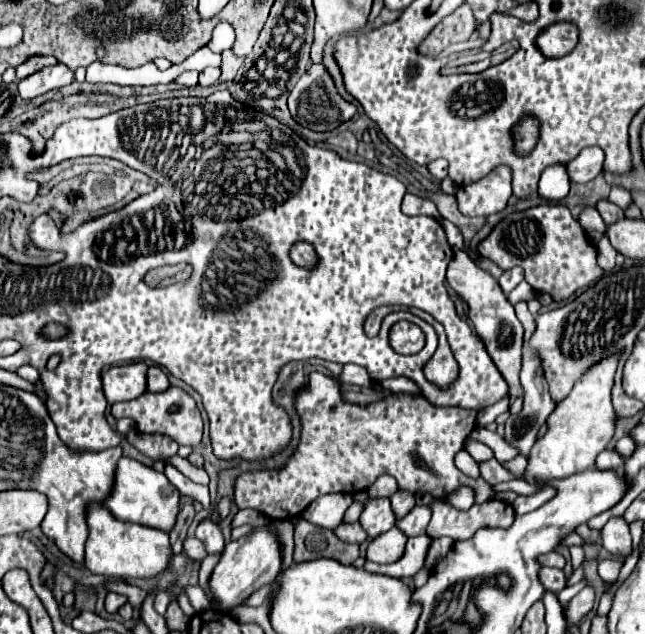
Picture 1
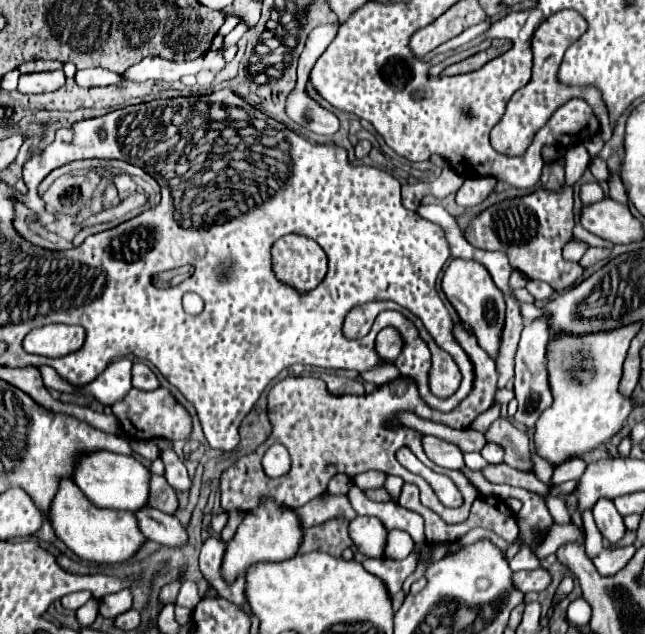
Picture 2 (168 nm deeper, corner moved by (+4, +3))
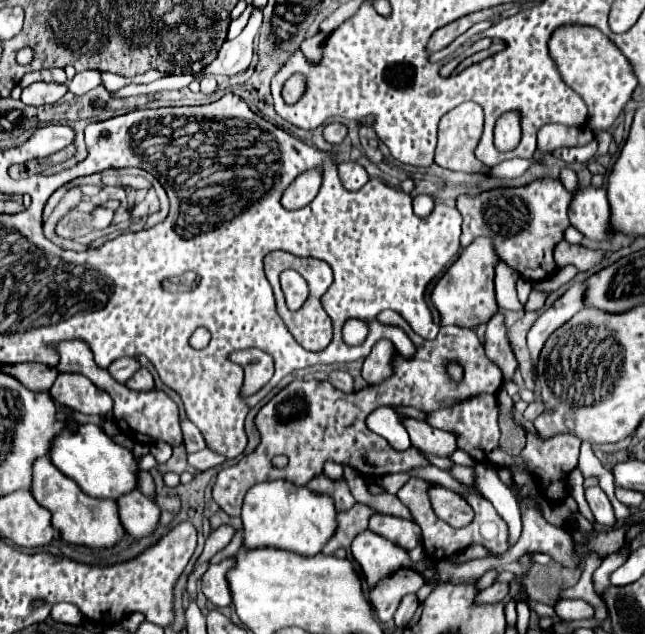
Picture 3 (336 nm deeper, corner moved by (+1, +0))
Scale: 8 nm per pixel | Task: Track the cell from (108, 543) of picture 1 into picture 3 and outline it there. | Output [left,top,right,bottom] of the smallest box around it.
[31,457,127,549]

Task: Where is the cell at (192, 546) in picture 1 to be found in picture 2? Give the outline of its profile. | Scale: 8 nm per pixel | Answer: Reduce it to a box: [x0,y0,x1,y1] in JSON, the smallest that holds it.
[136,506,186,546]

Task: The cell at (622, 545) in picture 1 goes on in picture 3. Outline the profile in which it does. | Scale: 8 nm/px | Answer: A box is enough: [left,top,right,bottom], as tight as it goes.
[585,487,617,527]

